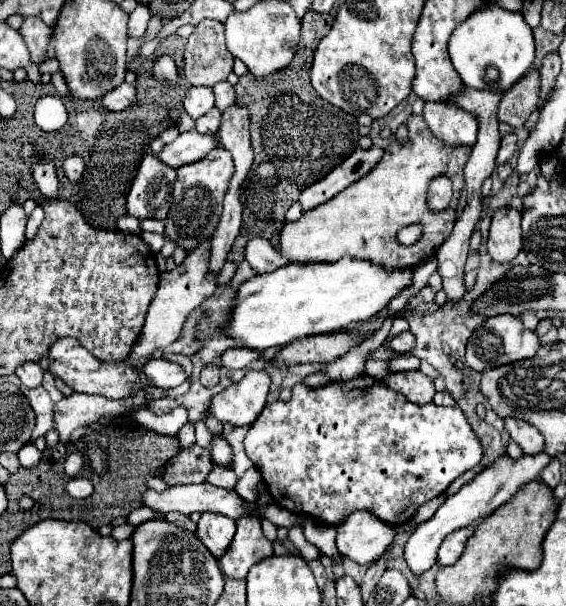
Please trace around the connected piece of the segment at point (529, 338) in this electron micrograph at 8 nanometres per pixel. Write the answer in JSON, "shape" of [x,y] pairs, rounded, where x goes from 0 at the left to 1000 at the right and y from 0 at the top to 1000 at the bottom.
{"shape":[[[876,520],[876,523],[862,523],[827,559],[823,569],[823,599],[852,616],[862,606],[883,606],[883,602],[898,602],[919,592],[936,592],[947,586],[954,573],[954,559],[943,546],[933,546],[919,523],[912,520]]]}

